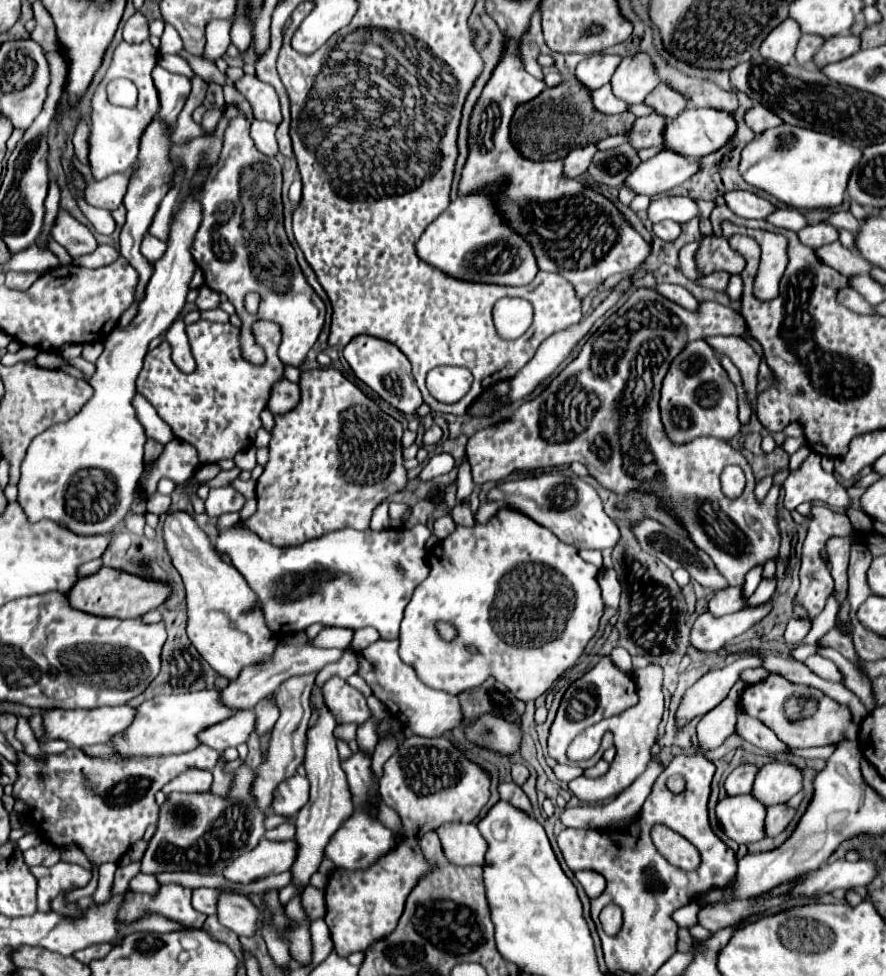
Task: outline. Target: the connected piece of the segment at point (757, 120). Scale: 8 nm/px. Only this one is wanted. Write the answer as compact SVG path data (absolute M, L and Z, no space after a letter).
M753 105L751 109L747 109L743 119L745 119L745 123L749 123L749 127L753 127L755 133L761 133L769 127L777 127L781 123L781 119L775 113L771 113L769 109L765 109L761 105Z

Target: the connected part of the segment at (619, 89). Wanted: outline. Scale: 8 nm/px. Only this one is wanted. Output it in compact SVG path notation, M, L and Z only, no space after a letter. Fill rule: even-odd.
M647 55L625 57L611 79L611 89L617 99L635 105L643 103L645 97L659 85L657 73L653 71L651 59Z

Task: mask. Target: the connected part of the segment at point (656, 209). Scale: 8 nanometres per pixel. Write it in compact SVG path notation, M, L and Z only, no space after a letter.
M665 195L665 197L653 199L647 209L647 217L651 223L661 223L665 219L685 223L685 221L693 219L695 215L697 215L697 205L689 197Z

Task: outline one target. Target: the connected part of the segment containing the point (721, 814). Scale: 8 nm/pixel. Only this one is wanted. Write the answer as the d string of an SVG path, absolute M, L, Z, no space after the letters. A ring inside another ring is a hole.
M735 795L725 797L717 803L717 819L725 831L725 835L739 845L755 843L765 837L763 819L765 805L761 805L751 795Z

